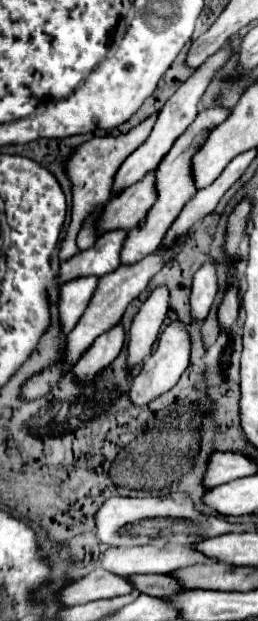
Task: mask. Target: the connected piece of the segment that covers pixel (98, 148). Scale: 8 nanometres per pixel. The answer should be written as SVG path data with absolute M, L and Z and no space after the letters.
M154 112L152 116L148 116L144 122L140 122L136 128L132 128L126 134L120 136L102 136L102 138L92 138L84 144L80 144L72 156L66 160L66 170L68 176L72 180L72 192L74 192L74 208L72 208L72 222L68 228L68 236L62 240L60 244L60 258L62 260L70 260L72 256L76 256L76 232L80 230L82 220L98 206L104 204L110 196L110 188L112 188L112 176L116 176L116 168L120 168L120 164L126 160L126 156L130 156L132 150L136 150L152 132L152 124L156 124L156 116L158 112Z

